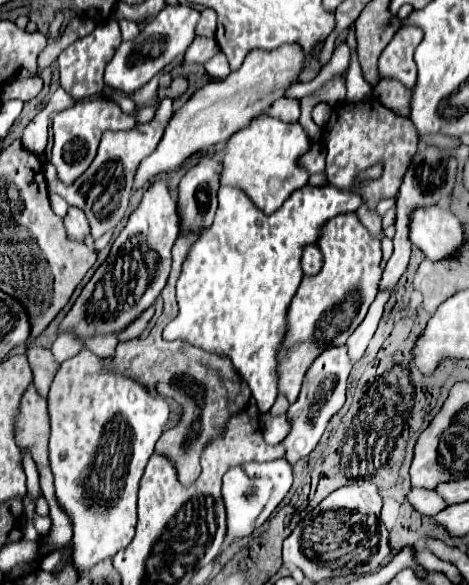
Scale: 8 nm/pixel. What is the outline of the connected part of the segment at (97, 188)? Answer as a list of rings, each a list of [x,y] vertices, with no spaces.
[[[166,96],[166,98],[162,98],[162,102],[150,122],[146,122],[146,124],[138,122],[134,128],[122,130],[122,132],[104,132],[98,154],[96,154],[94,162],[90,164],[90,168],[72,186],[64,186],[62,182],[56,182],[50,188],[52,192],[60,194],[70,206],[78,206],[80,210],[86,212],[86,218],[92,228],[92,238],[100,238],[104,232],[112,230],[122,220],[122,216],[128,208],[134,172],[136,172],[138,164],[148,154],[152,154],[154,148],[158,146],[164,126],[168,122],[168,118],[172,116],[172,112],[174,112],[172,100]]]

